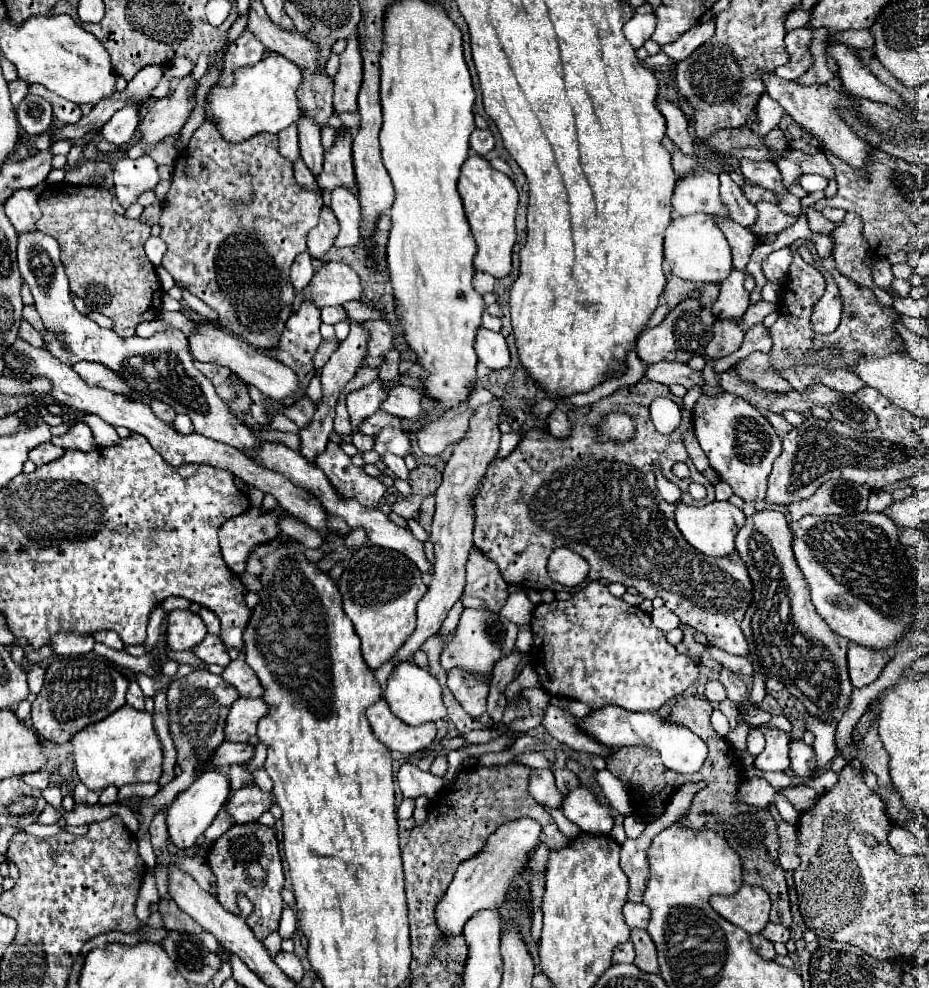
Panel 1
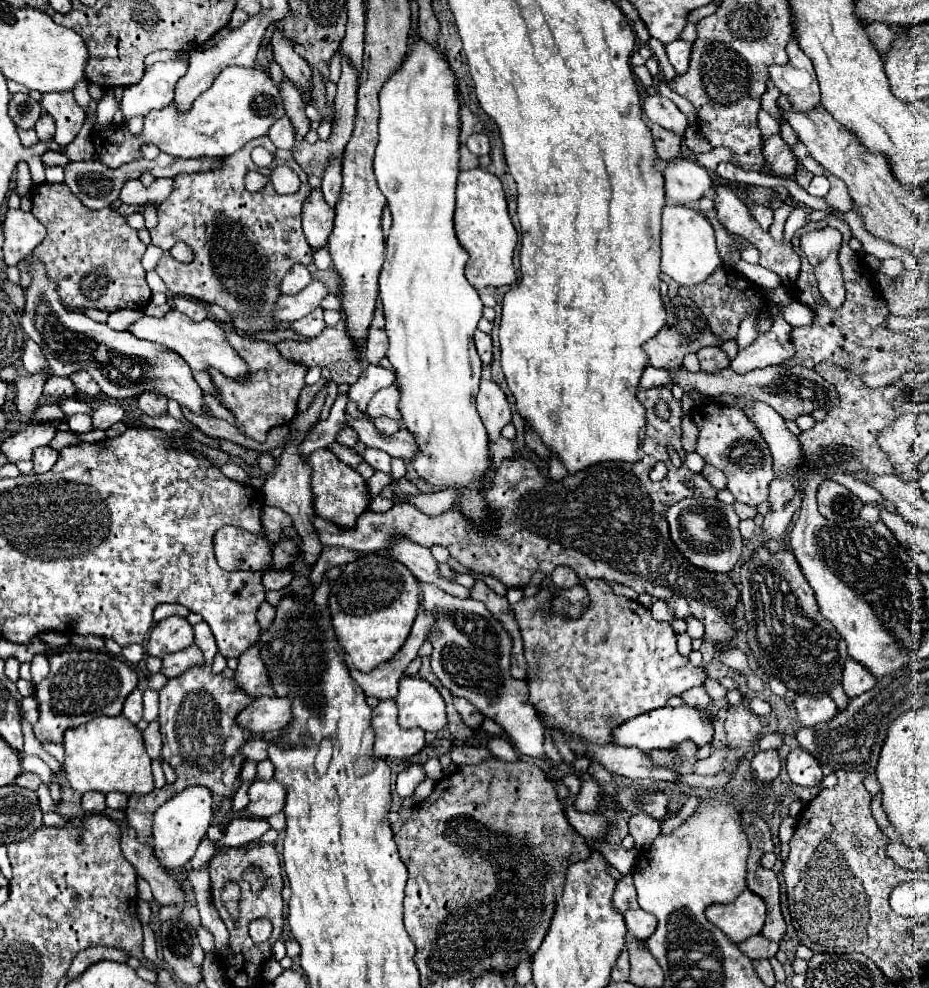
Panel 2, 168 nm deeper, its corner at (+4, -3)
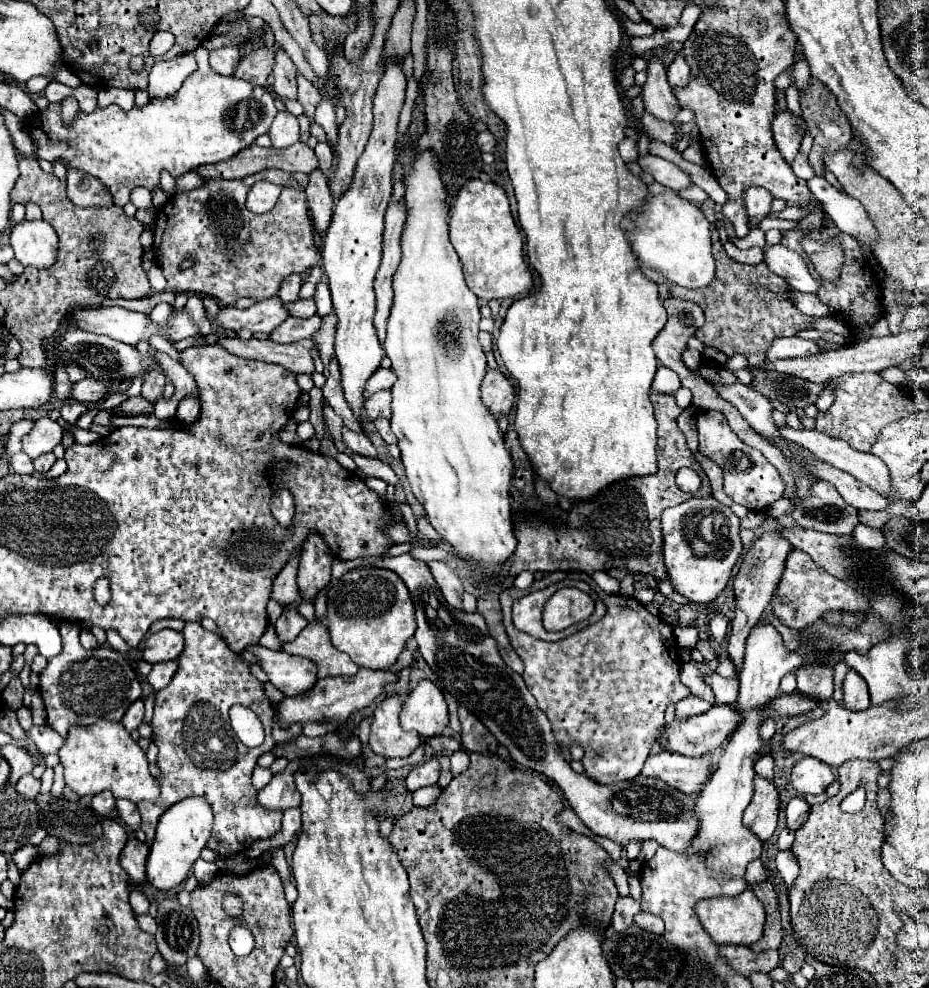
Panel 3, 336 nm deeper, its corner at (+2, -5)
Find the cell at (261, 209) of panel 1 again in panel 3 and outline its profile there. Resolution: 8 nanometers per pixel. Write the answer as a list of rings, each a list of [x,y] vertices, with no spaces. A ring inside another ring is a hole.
[[[264,169],[260,173],[248,175],[244,179],[210,179],[204,187],[196,191],[184,191],[172,195],[164,207],[158,209],[156,225],[154,225],[154,255],[160,261],[164,277],[168,281],[168,289],[176,293],[204,293],[214,297],[220,305],[232,305],[242,297],[254,297],[256,301],[270,299],[278,293],[280,281],[292,273],[304,273],[312,265],[318,265],[322,253],[316,251],[312,241],[312,225],[308,219],[306,195],[286,187],[288,173],[280,169]],[[256,181],[270,181],[282,187],[280,199],[276,207],[264,215],[254,215],[246,209],[246,193]],[[184,259],[192,259],[192,267],[180,271],[178,265]]]

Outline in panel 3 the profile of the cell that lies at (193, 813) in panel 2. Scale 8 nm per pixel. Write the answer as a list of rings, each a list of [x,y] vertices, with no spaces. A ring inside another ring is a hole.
[[[184,799],[172,805],[168,811],[164,811],[156,827],[156,839],[148,853],[146,881],[160,891],[170,891],[182,885],[194,861],[200,857],[200,851],[206,847],[210,831],[212,831],[212,809],[208,807],[208,803],[204,803],[204,799]]]

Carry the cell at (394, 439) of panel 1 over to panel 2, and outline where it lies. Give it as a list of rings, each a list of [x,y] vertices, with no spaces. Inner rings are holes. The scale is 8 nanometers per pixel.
[[[378,417],[378,419],[374,419],[374,425],[376,425],[376,429],[378,429],[380,435],[394,435],[394,433],[400,429],[400,427],[398,427],[398,421],[388,419],[388,417]]]

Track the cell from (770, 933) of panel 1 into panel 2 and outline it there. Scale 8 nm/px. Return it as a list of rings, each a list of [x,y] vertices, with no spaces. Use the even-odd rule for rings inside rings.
[[[754,935],[754,937],[746,939],[746,941],[742,941],[738,947],[740,947],[750,959],[770,959],[770,957],[774,957],[776,951],[778,951],[778,943],[762,937],[762,935]]]

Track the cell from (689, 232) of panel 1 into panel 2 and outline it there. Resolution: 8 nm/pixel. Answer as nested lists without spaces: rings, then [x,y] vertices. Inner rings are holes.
[[[666,205],[662,211],[662,259],[660,269],[678,285],[698,285],[706,281],[722,263],[720,253],[716,249],[716,237],[710,221],[682,205]]]

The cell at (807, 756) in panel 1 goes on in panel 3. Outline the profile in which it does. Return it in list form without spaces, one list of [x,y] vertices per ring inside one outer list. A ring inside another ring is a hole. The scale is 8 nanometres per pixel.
[[[802,757],[792,769],[794,789],[798,789],[804,795],[824,793],[832,781],[834,781],[832,769],[812,757]]]

